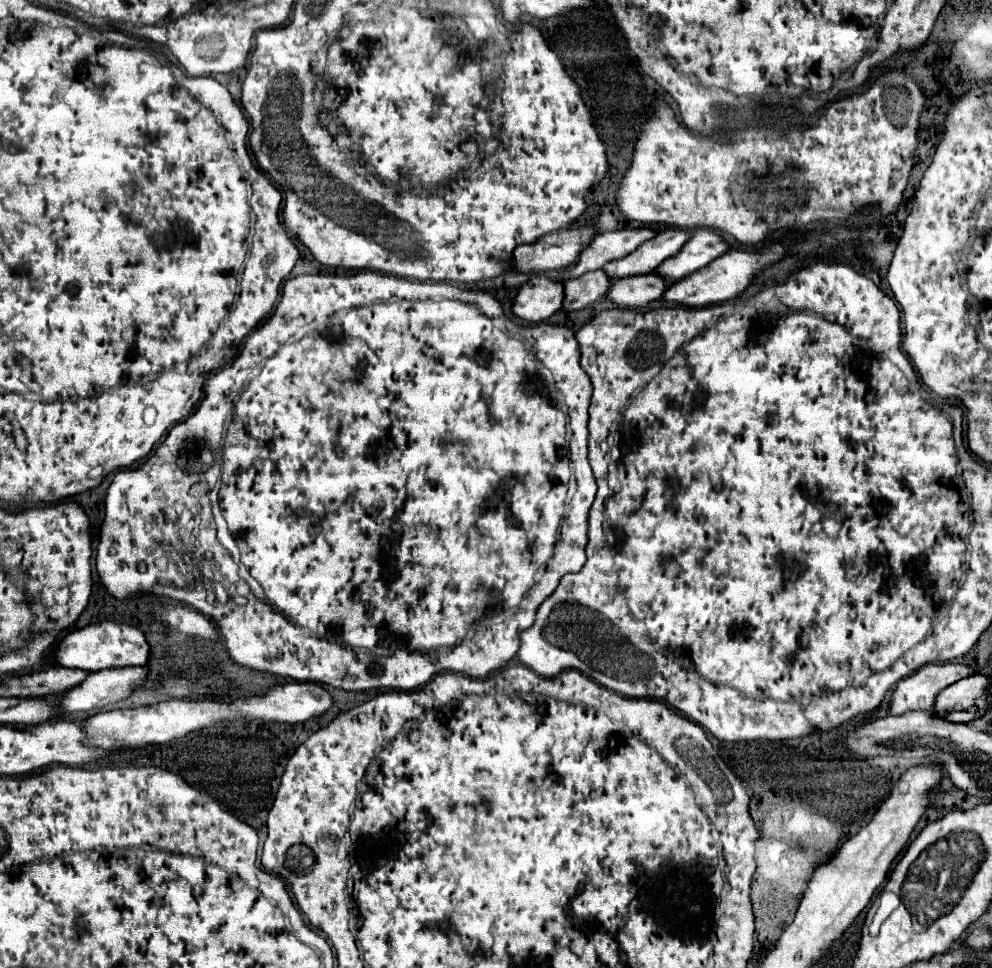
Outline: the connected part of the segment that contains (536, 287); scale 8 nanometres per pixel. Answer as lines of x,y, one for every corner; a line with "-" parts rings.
533,276
521,284
513,298
513,314
529,324
539,324
553,316
563,302
563,284
547,276

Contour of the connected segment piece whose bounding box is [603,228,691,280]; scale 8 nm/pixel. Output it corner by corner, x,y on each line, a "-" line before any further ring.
663,228
657,232
655,238
641,244
635,252
605,264
603,272
607,272
611,280
625,278
625,276
651,274
663,260
675,256
683,248
683,244
689,240
689,236
691,236
691,230

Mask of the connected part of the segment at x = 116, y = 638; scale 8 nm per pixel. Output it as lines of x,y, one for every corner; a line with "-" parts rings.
109,620
89,624
87,628
67,634
55,650
57,666
81,668
85,672
97,672
97,670
121,668
121,666
143,666
147,658
149,658
149,644
145,642
143,632
129,624
119,624
119,622
109,622

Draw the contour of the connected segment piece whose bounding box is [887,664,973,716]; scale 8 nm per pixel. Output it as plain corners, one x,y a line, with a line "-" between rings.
929,664
905,680
899,680
887,714
901,716
909,710
931,712
937,694
969,674
973,674
973,670
965,664

